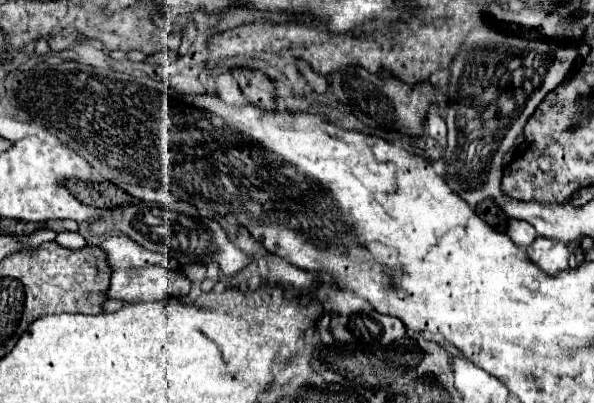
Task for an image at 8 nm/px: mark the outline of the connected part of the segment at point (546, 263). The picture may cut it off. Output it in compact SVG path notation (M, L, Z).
M536 238L526 248L526 254L546 274L560 274L562 270L568 270L568 246L564 246L562 242Z

